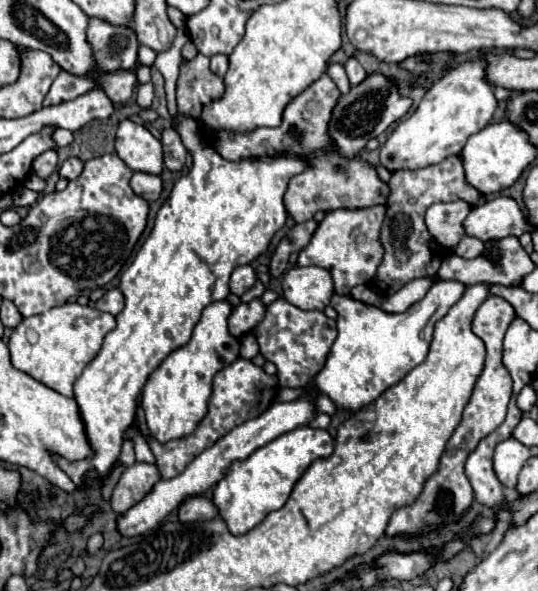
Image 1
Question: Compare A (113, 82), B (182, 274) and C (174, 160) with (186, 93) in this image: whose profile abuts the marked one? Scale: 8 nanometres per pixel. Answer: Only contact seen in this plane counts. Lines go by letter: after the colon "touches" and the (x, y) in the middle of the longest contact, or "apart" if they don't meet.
A: apart
B: touches (187, 114)
C: apart

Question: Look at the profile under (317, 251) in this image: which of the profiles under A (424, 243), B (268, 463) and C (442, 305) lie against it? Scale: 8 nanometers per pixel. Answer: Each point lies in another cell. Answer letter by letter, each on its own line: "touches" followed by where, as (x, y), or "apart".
A: touches (381, 244)
B: apart
C: touches (342, 293)

